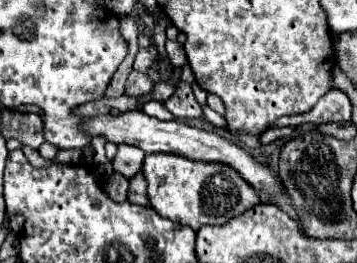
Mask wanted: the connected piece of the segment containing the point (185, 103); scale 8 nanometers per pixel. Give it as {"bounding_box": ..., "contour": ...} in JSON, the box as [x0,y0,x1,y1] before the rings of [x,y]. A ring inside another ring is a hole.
{"bounding_box":[164,84,202,118],"contour":[[[178,84],[176,94],[164,102],[166,110],[170,110],[176,118],[194,118],[202,114],[200,104],[194,98],[192,84]]]}

